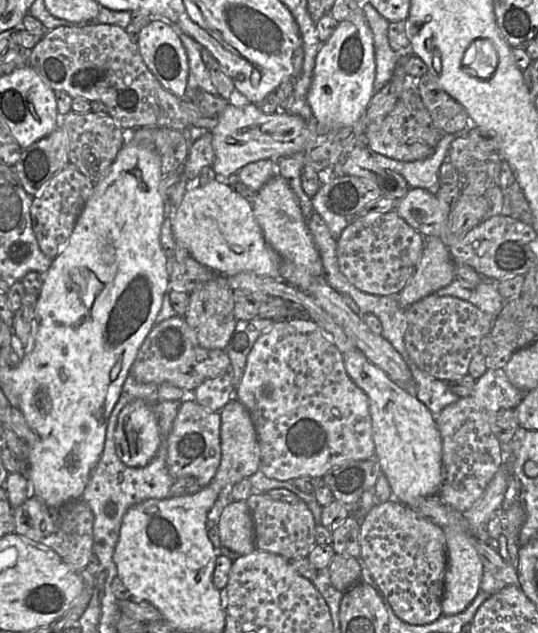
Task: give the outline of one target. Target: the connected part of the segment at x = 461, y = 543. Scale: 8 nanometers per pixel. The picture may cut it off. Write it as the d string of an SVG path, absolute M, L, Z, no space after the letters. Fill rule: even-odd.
M444 528L446 538L446 570L444 576L444 593L442 597L442 614L456 615L465 610L479 592L480 582L483 576L483 564L476 548L471 544L470 532L456 530L456 528Z

